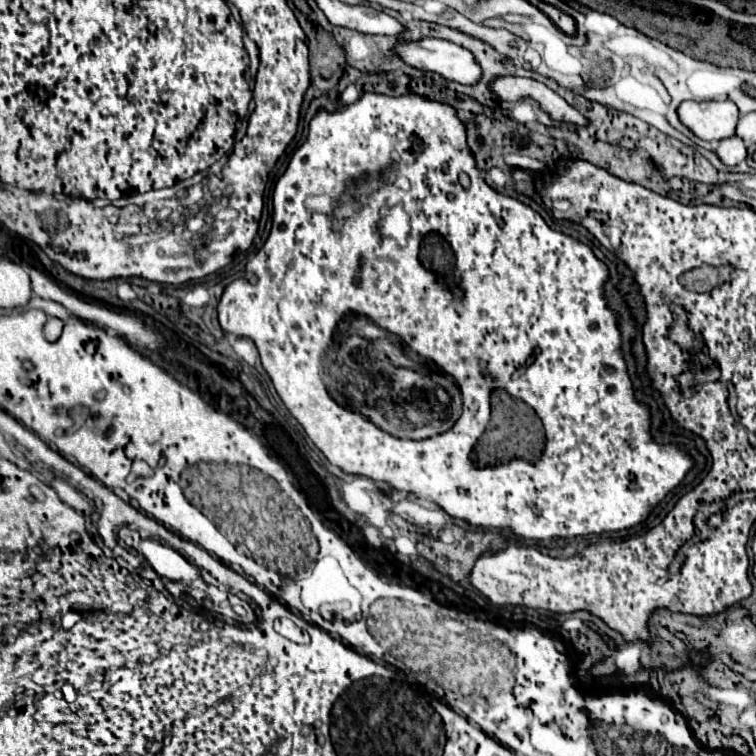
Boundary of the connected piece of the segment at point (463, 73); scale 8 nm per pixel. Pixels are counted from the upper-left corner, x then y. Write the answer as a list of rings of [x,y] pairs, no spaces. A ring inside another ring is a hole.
[[[421,39],[399,47],[401,59],[417,69],[427,69],[445,79],[475,85],[481,79],[481,67],[473,53],[445,39]]]

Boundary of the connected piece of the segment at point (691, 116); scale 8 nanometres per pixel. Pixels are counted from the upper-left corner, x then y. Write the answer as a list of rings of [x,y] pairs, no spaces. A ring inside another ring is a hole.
[[[683,101],[677,113],[703,141],[733,137],[739,121],[739,109],[733,101]]]

